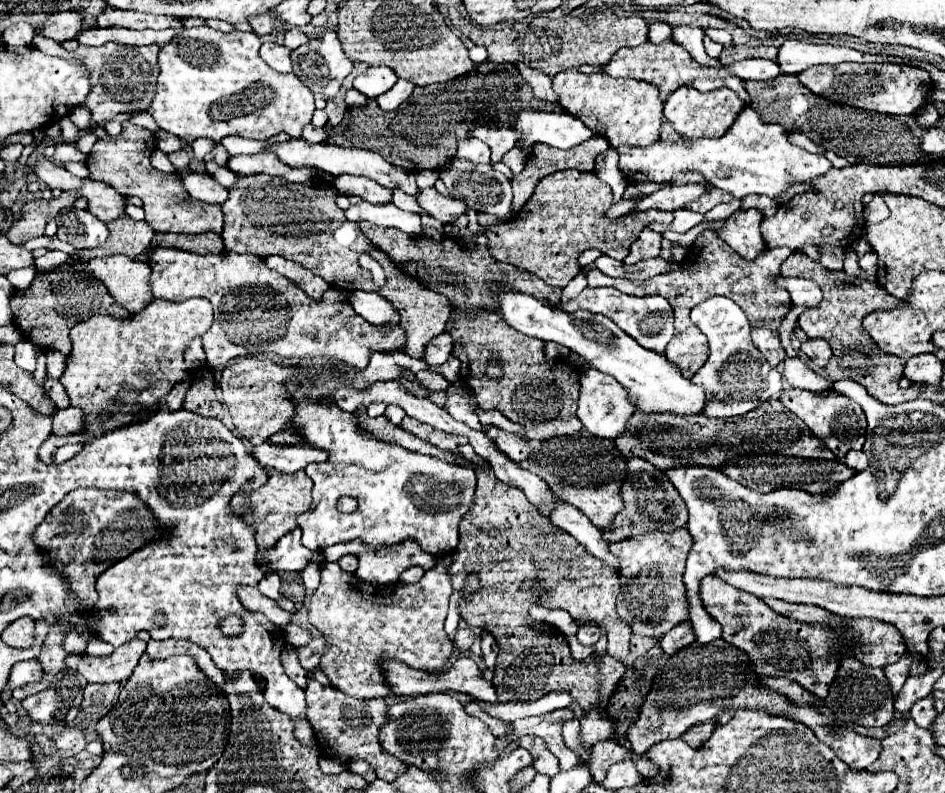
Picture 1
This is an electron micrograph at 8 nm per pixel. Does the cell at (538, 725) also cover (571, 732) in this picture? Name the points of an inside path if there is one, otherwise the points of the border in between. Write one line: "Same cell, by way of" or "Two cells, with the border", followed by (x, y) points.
Two cells, with the border (573, 717), (563, 724), (562, 737), (565, 746), (570, 748), (571, 752), (578, 756), (581, 762)

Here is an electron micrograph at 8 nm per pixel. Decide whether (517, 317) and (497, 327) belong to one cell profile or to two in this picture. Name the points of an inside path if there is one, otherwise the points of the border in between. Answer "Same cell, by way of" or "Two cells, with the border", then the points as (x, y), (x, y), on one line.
Two cells, with the border (497, 310), (515, 330), (542, 340), (544, 343)

